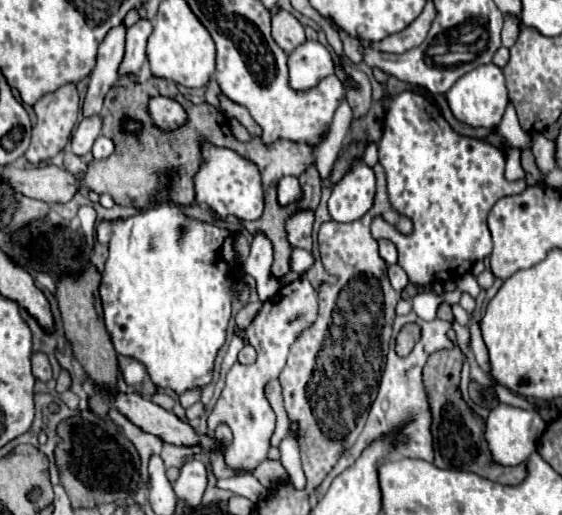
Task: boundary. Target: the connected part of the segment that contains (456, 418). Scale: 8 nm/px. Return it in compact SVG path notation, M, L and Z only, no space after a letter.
M441 349L435 351L425 369L423 369L423 383L425 391L431 401L433 413L433 447L435 447L435 465L439 469L455 469L455 471L471 471L485 479L497 481L501 485L517 485L525 479L527 469L525 463L517 467L501 467L493 463L487 443L485 443L485 423L481 417L473 415L459 393L459 375L463 367L463 353L461 349Z

